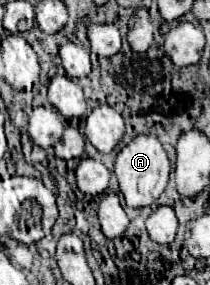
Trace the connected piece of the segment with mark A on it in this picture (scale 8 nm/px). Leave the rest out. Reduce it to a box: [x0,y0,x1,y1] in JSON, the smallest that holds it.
[115,136,169,208]

